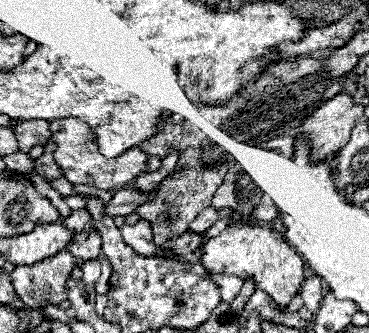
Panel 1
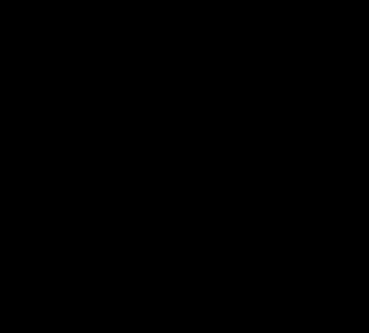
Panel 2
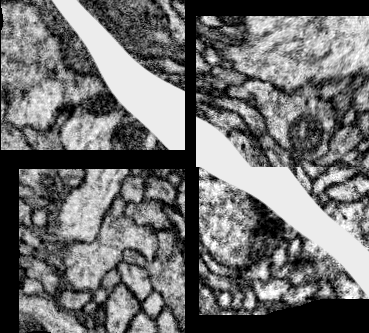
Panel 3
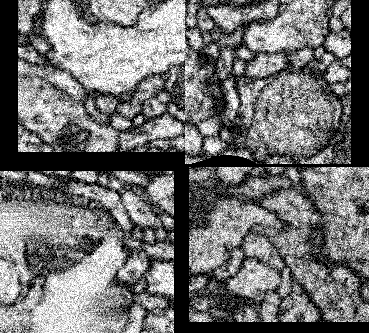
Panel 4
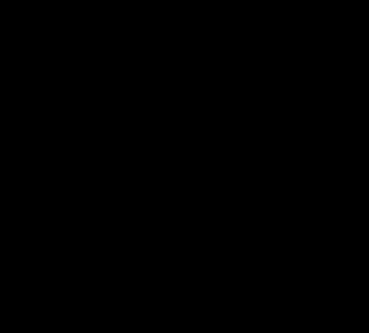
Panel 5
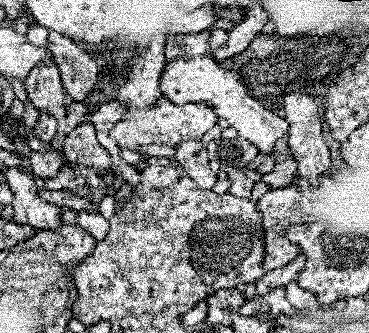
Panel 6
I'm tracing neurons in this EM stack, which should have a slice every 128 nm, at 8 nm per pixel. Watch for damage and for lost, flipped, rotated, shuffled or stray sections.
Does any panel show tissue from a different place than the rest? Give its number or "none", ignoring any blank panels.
none

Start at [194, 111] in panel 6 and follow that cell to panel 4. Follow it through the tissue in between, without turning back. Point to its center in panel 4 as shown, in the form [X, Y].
[67, 125]

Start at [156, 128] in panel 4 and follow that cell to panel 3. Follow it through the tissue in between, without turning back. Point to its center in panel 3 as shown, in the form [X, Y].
[345, 139]

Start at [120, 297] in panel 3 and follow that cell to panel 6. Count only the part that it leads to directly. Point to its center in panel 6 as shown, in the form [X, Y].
[265, 307]

